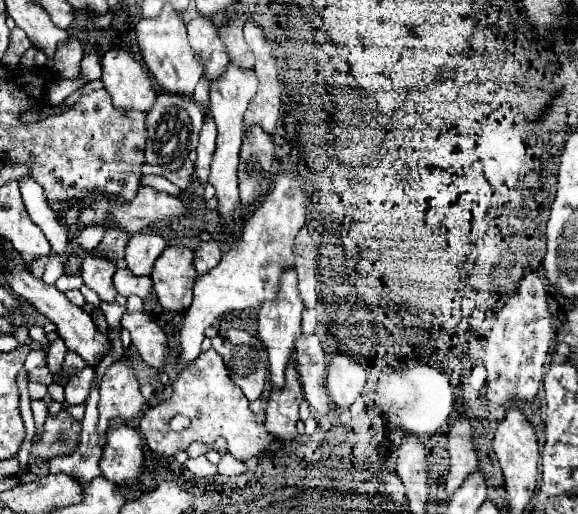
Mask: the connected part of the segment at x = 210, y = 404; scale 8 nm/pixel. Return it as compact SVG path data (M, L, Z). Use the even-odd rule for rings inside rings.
M212 348L202 352L178 374L172 384L172 398L152 410L146 410L144 418L140 420L140 430L146 438L148 448L162 456L174 456L176 452L186 450L192 442L204 442L212 446L218 438L224 438L228 444L228 452L236 460L248 462L268 454L272 450L272 442L276 442L276 436L268 434L264 424L260 424L260 418L250 410L248 400L240 392L240 388L232 384L224 360ZM176 414L188 416L190 426L182 434L176 434L176 440L172 440L172 432L166 432L166 424Z

